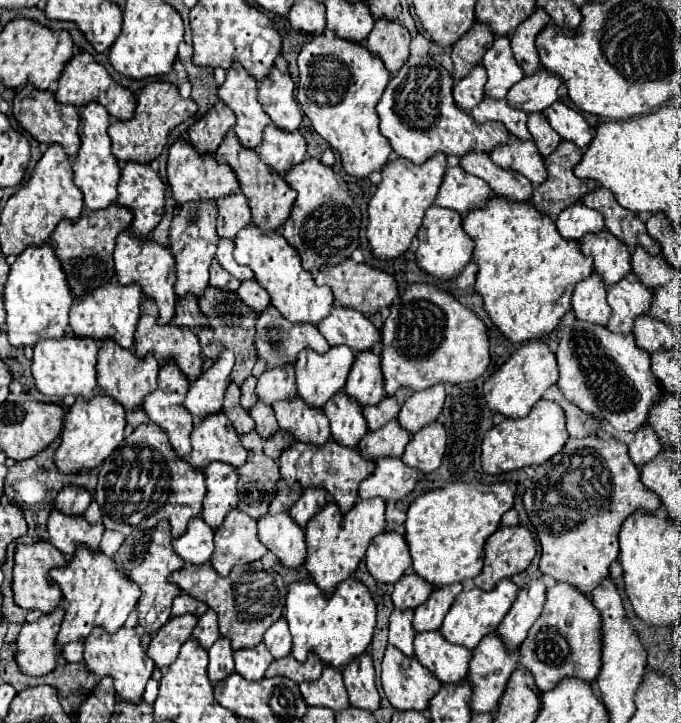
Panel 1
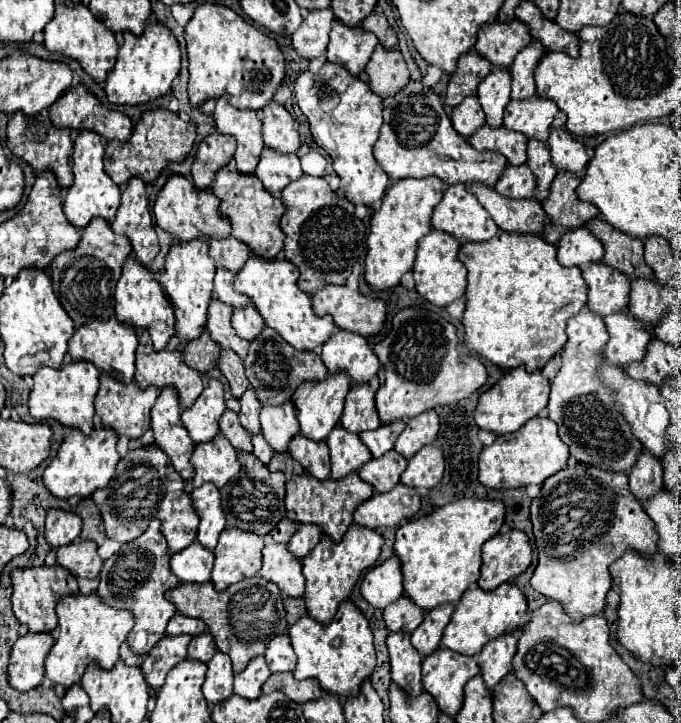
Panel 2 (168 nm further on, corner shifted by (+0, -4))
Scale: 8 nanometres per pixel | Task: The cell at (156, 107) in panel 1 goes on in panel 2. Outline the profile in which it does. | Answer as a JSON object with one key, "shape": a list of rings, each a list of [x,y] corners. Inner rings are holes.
{"shape":[[[168,109],[146,111],[138,125],[132,131],[132,139],[128,143],[110,141],[104,153],[104,169],[112,177],[116,185],[126,185],[132,177],[140,177],[144,183],[154,183],[156,177],[170,165],[182,163],[192,151],[196,139],[196,127],[192,121],[184,123],[178,115]]]}

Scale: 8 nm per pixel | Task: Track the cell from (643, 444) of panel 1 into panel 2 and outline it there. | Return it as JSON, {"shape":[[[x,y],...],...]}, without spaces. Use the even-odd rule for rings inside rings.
{"shape":[[[642,451],[634,469],[630,469],[630,491],[632,495],[644,503],[650,497],[654,497],[660,489],[660,477],[662,477],[662,463],[650,455],[648,451]]]}

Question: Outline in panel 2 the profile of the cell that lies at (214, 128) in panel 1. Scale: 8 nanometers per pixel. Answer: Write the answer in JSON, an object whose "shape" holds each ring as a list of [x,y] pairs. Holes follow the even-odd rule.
{"shape":[[[212,133],[204,139],[204,143],[200,143],[198,153],[196,153],[196,161],[192,165],[192,179],[194,179],[194,187],[198,191],[208,189],[214,175],[226,167],[236,151],[236,141],[232,137],[220,135],[220,133]]]}

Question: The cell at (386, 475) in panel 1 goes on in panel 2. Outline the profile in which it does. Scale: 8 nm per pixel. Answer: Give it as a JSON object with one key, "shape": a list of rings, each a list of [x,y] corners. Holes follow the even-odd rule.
{"shape":[[[398,483],[392,491],[376,493],[368,501],[364,501],[354,513],[354,523],[378,531],[384,527],[398,527],[404,521],[412,519],[418,511],[420,511],[418,491]]]}

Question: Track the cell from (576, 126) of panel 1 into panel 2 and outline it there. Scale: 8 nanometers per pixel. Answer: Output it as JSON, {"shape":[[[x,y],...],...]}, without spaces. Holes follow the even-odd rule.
{"shape":[[[552,129],[548,137],[548,149],[552,163],[558,171],[584,175],[590,157],[586,153],[586,147],[580,141],[576,141],[568,131]]]}

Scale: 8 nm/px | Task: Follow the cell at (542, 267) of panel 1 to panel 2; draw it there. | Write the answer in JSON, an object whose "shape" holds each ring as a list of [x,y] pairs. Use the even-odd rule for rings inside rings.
{"shape":[[[504,231],[492,237],[492,241],[462,245],[458,259],[468,271],[466,311],[462,315],[464,341],[460,349],[460,359],[468,355],[480,355],[504,371],[516,369],[520,365],[524,365],[528,373],[542,371],[546,363],[564,347],[568,319],[574,317],[586,303],[586,285],[580,269],[562,267],[556,261],[556,247],[546,243],[542,237],[510,235]]]}

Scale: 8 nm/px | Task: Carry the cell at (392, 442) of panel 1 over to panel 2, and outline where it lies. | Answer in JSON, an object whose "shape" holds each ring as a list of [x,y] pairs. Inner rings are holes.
{"shape":[[[392,449],[384,457],[372,459],[370,463],[366,463],[358,471],[358,475],[362,481],[368,481],[376,489],[376,493],[386,493],[394,489],[396,483],[400,483],[400,475],[404,473],[406,463],[408,461]]]}

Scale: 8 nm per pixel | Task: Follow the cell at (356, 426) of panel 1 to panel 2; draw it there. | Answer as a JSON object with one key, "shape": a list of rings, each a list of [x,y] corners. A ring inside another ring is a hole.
{"shape":[[[340,425],[332,429],[326,443],[330,447],[330,461],[332,461],[332,477],[334,479],[346,477],[348,473],[356,473],[360,469],[360,465],[366,465],[372,459],[370,451],[364,449],[360,437],[354,433],[348,433]]]}

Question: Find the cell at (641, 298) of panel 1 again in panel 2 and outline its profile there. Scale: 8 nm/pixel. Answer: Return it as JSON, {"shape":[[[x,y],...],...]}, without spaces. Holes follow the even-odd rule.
{"shape":[[[628,311],[614,313],[604,319],[610,341],[604,347],[604,357],[608,363],[626,369],[632,361],[642,361],[646,353],[646,345],[652,339],[640,321],[628,315]]]}

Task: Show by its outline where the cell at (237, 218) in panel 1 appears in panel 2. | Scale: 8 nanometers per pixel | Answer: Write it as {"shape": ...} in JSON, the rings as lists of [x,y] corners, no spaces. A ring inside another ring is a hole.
{"shape":[[[232,235],[224,241],[210,241],[210,257],[214,259],[216,267],[222,265],[230,273],[238,273],[244,267],[244,261],[250,257],[248,245],[242,245]]]}

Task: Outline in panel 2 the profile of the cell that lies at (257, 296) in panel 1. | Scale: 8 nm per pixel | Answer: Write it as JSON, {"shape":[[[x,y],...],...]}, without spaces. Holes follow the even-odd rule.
{"shape":[[[248,305],[244,309],[238,309],[232,315],[232,327],[238,337],[242,337],[246,341],[254,341],[260,335],[260,331],[264,329],[264,321],[260,319],[254,305]]]}

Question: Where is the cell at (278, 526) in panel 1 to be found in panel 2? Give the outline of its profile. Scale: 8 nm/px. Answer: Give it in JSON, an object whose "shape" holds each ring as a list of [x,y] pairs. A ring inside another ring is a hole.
{"shape":[[[268,545],[264,547],[262,557],[262,569],[260,575],[276,583],[280,593],[292,599],[300,599],[304,595],[304,575],[302,575],[302,563],[290,555],[286,545]]]}

